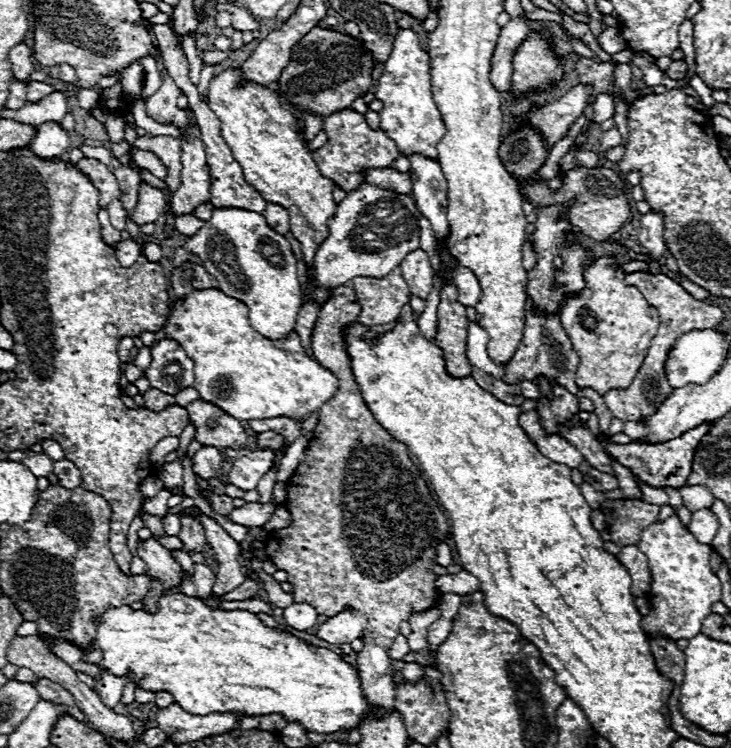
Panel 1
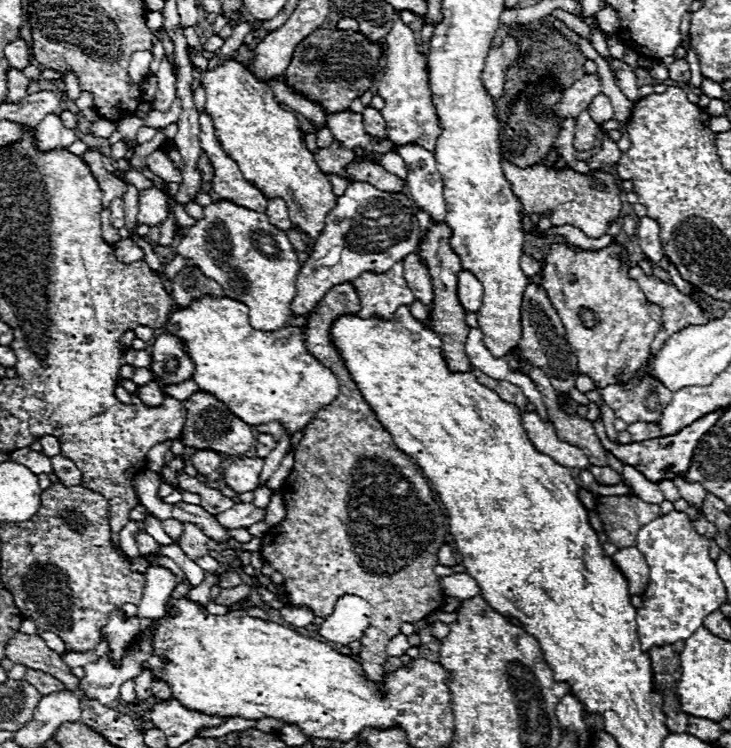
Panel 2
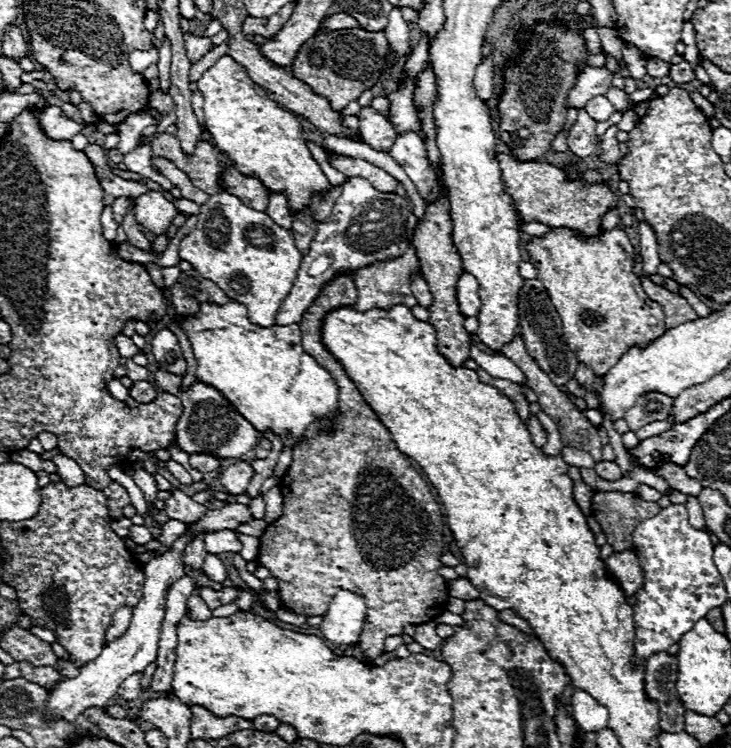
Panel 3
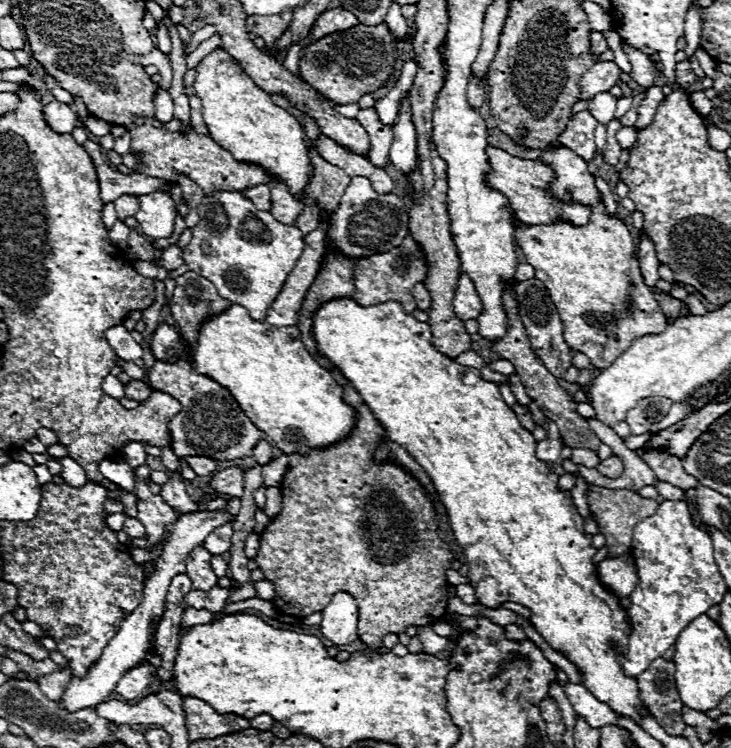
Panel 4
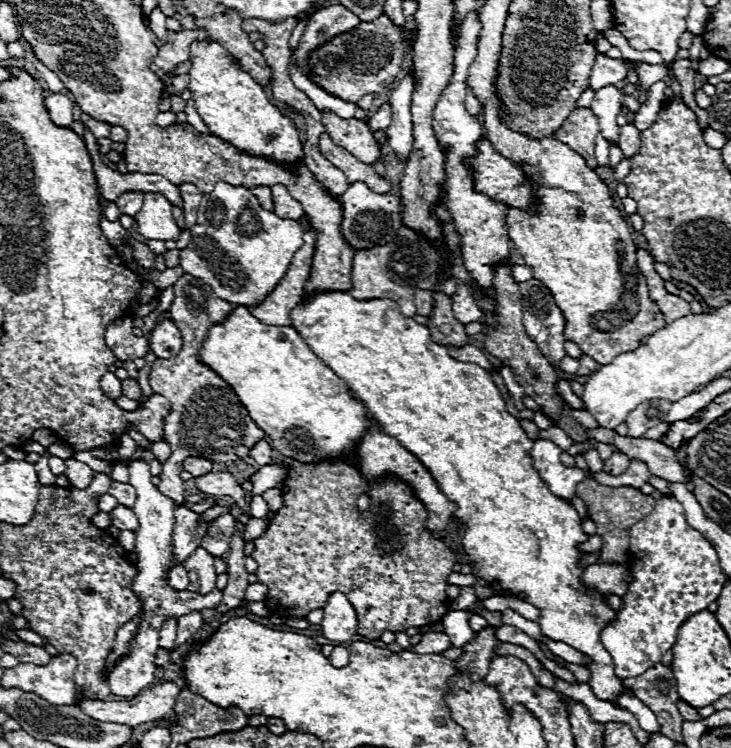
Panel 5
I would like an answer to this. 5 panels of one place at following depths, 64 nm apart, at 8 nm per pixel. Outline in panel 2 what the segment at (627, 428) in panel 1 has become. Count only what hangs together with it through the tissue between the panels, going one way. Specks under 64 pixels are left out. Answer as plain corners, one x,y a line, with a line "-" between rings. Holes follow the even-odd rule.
632,424
632,426
628,426
628,430
632,432
632,440
634,442
642,442
642,440
650,440
650,438
658,438
660,436
660,432
662,432
662,428
658,426
658,424

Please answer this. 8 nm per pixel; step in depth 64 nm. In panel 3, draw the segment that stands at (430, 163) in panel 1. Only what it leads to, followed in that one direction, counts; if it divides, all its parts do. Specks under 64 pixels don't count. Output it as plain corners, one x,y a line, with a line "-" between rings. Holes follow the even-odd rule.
404,132
394,140
390,156
404,168
410,180
416,184
424,200
432,200
438,192
436,176
426,158
426,148
416,132

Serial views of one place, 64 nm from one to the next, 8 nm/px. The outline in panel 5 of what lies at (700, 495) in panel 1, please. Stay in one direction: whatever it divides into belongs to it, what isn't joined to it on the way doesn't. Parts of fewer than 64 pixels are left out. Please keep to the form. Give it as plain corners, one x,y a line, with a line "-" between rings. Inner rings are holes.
588,428
588,436
594,442
614,446
620,452
626,452
628,456
634,456
636,460
644,462
654,476
660,476
668,482
686,482
684,470
676,460
676,452
660,440
634,440
630,436
620,436
616,430
606,432
604,428

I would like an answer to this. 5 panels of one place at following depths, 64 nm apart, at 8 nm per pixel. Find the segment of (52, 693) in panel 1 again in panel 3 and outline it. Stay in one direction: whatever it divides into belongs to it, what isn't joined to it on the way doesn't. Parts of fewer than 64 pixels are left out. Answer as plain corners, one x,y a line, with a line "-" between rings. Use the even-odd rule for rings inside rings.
18,662
20,664
20,670
22,670
22,676
30,682
36,682
40,684
42,688
50,688
56,680
60,680
62,676
50,668
50,666
32,666
32,664
26,664
26,662

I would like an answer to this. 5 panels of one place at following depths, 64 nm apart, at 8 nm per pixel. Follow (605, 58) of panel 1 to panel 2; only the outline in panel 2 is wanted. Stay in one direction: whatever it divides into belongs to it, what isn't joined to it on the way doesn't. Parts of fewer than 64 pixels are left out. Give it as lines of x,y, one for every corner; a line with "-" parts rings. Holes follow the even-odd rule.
607,60
611,70
615,74
615,82
620,90
626,94
628,100
638,100
638,84
636,84
636,76
630,70
630,66
626,66
622,60

